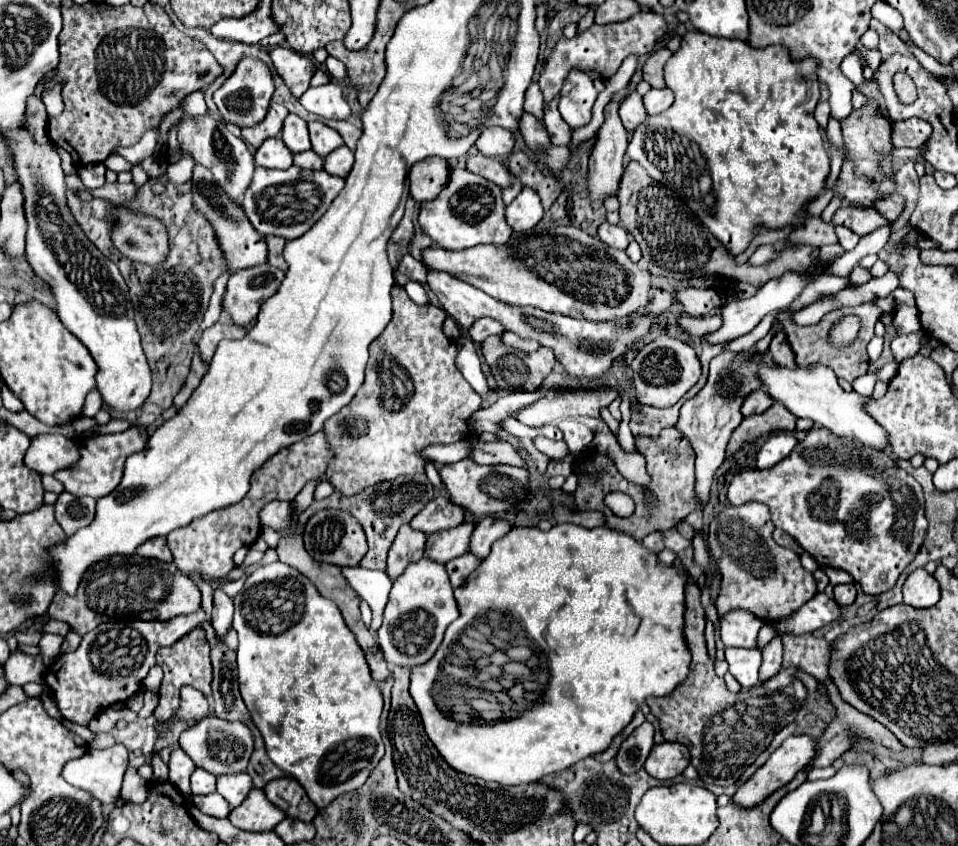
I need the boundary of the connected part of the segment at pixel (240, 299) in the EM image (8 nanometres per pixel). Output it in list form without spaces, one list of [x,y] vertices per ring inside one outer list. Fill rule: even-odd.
[[[255,265],[235,271],[227,281],[223,311],[235,325],[247,327],[259,313],[259,307],[279,289],[285,273],[273,265]]]

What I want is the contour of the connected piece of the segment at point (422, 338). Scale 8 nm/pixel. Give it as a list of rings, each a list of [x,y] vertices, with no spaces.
[[[393,285],[393,319],[391,323],[387,325],[387,329],[371,343],[369,347],[369,361],[367,361],[367,369],[365,369],[365,383],[361,385],[357,397],[345,405],[335,417],[331,417],[327,423],[325,423],[325,429],[327,429],[327,437],[331,437],[331,447],[335,449],[335,461],[331,461],[329,469],[327,469],[327,481],[343,495],[355,495],[355,493],[361,493],[365,491],[367,487],[373,487],[381,481],[393,481],[397,479],[399,475],[413,475],[413,473],[425,473],[425,463],[429,461],[427,457],[421,455],[421,451],[429,445],[445,445],[445,443],[455,443],[455,441],[461,441],[461,439],[467,439],[469,435],[469,417],[481,407],[481,397],[477,395],[477,391],[473,391],[473,387],[467,383],[467,379],[463,377],[463,373],[459,371],[455,359],[457,359],[457,343],[447,339],[445,333],[443,333],[443,319],[447,317],[447,313],[441,309],[441,307],[419,307],[415,305],[407,291],[401,287],[401,285]]]

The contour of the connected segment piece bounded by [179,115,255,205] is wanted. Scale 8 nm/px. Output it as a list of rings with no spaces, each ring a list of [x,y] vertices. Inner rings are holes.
[[[183,115],[179,121],[179,145],[185,153],[193,157],[195,163],[207,167],[213,173],[223,193],[227,193],[237,205],[241,205],[243,195],[247,193],[253,179],[253,171],[255,171],[255,159],[249,153],[243,139],[235,137],[223,123],[215,121],[209,115],[203,115],[203,117]]]

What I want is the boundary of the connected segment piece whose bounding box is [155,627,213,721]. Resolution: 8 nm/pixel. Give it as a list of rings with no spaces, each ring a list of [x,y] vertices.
[[[197,627],[191,633],[183,635],[175,645],[159,649],[157,663],[163,667],[163,673],[165,673],[165,677],[161,681],[161,689],[159,689],[159,705],[155,709],[157,721],[167,721],[167,717],[171,717],[171,713],[175,713],[175,709],[179,707],[179,689],[183,685],[193,685],[195,689],[199,689],[207,697],[211,697],[213,667],[211,667],[211,659],[209,659],[209,643],[205,639],[205,629]]]

